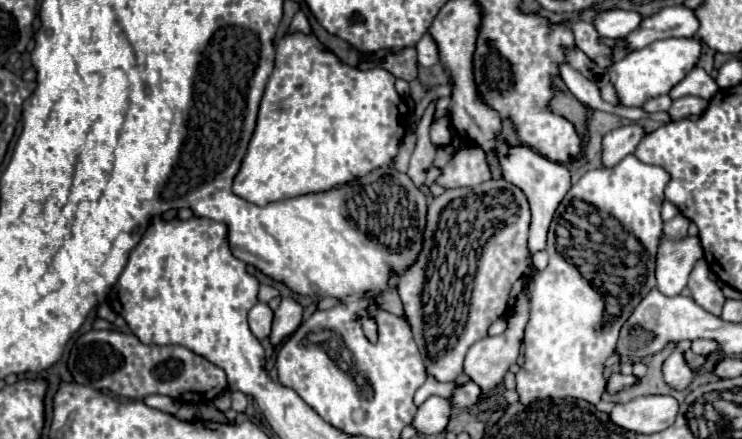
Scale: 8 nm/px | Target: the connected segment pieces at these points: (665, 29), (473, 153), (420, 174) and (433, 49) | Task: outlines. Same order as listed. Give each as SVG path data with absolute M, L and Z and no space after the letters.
M666 6L660 12L642 18L640 26L626 38L618 38L616 46L610 48L612 62L622 60L634 50L640 50L662 38L692 38L698 30L694 10L684 6Z
M466 144L466 148L456 152L454 160L442 168L442 176L436 182L444 188L460 188L478 186L490 178L484 150L478 144Z
M432 100L428 104L428 108L424 110L420 122L418 122L418 130L416 130L416 148L412 152L410 158L410 168L408 168L408 176L414 180L414 184L424 184L426 180L426 170L432 166L434 154L436 154L436 146L430 144L430 124L432 124L432 116L436 112L436 100Z
M424 34L420 38L420 42L416 44L416 50L418 50L418 62L422 66L434 66L440 60L438 46L436 46L436 42L434 42L434 38L430 34Z

